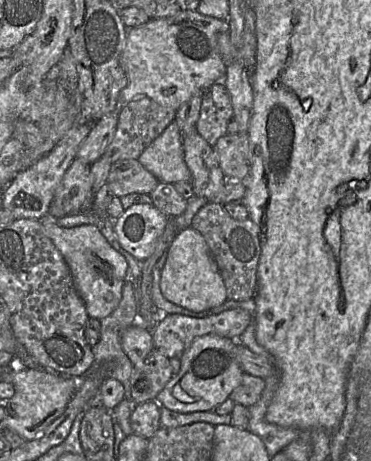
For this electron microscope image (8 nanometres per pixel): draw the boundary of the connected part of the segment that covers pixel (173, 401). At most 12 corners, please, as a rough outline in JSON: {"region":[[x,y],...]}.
{"region":[[196,338],[158,394],[172,411],[213,411],[244,374],[236,341]]}

